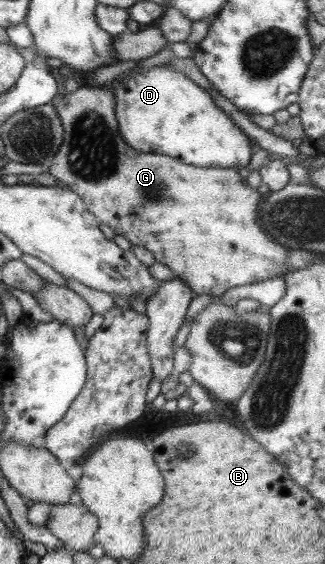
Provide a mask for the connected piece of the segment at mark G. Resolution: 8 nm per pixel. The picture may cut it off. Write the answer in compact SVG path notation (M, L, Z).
M85 84L80 86L71 95L57 95L53 99L52 104L57 110L59 119L61 120L64 129L64 139L57 155L49 165L49 173L56 177L58 181L63 181L65 185L69 185L69 189L74 191L86 205L87 210L91 212L100 223L105 223L107 227L111 227L116 235L121 235L129 240L131 245L142 245L149 249L155 257L157 263L163 263L170 267L180 279L183 279L189 288L195 294L209 294L209 295L223 295L228 289L232 287L239 287L240 285L249 285L250 283L257 283L267 279L281 278L283 272L281 267L287 261L287 255L291 249L274 241L259 225L257 221L257 207L261 201L261 194L257 188L251 188L241 176L239 171L235 168L215 168L215 167L195 167L195 165L187 165L181 161L173 159L173 157L151 154L139 153L135 149L128 147L125 143L121 133L119 133L119 125L116 119L115 103L113 93L107 85L97 86L94 84Z

